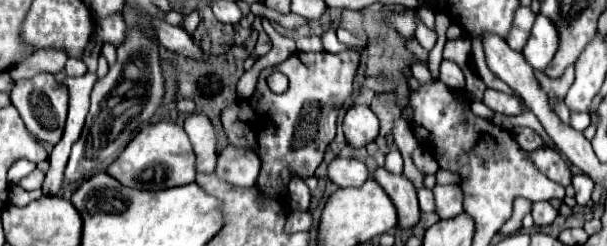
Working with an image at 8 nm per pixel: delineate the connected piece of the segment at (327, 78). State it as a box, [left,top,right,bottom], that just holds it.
[221,52,359,198]

